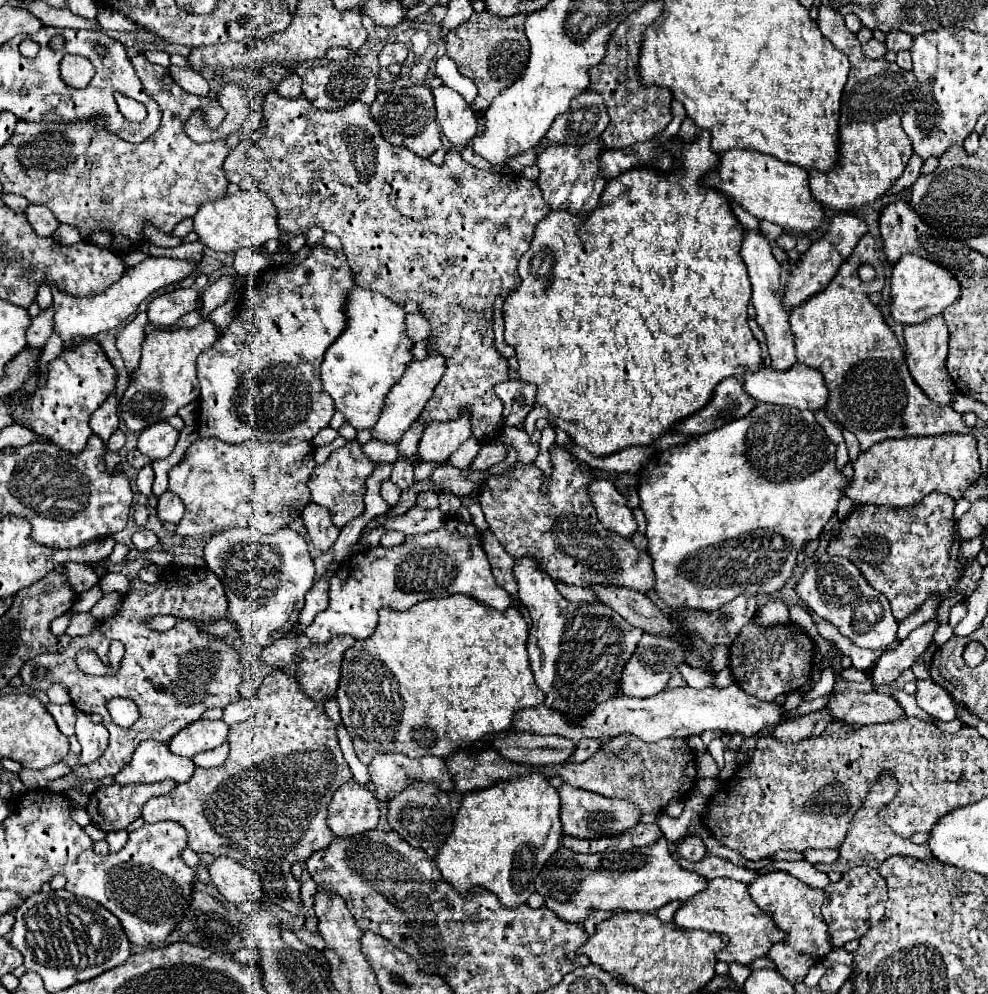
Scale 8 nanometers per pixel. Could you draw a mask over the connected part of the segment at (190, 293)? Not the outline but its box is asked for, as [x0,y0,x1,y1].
[147,288,199,328]

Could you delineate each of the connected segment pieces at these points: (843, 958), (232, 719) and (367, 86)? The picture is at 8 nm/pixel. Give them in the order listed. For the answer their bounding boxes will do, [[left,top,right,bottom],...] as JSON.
[[823,948,855,976],[223,698,253,726],[303,62,377,110]]

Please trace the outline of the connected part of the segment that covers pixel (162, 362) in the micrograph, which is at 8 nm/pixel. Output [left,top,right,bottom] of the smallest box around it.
[121,276,237,434]

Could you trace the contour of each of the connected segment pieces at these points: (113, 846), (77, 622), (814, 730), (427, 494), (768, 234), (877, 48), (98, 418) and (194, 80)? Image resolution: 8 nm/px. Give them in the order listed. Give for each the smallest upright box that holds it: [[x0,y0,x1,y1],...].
[[105,830,127,854],[67,612,97,636],[773,708,833,742],[417,490,439,508],[759,220,785,242],[863,38,887,58],[91,390,119,442],[169,65,209,96]]

